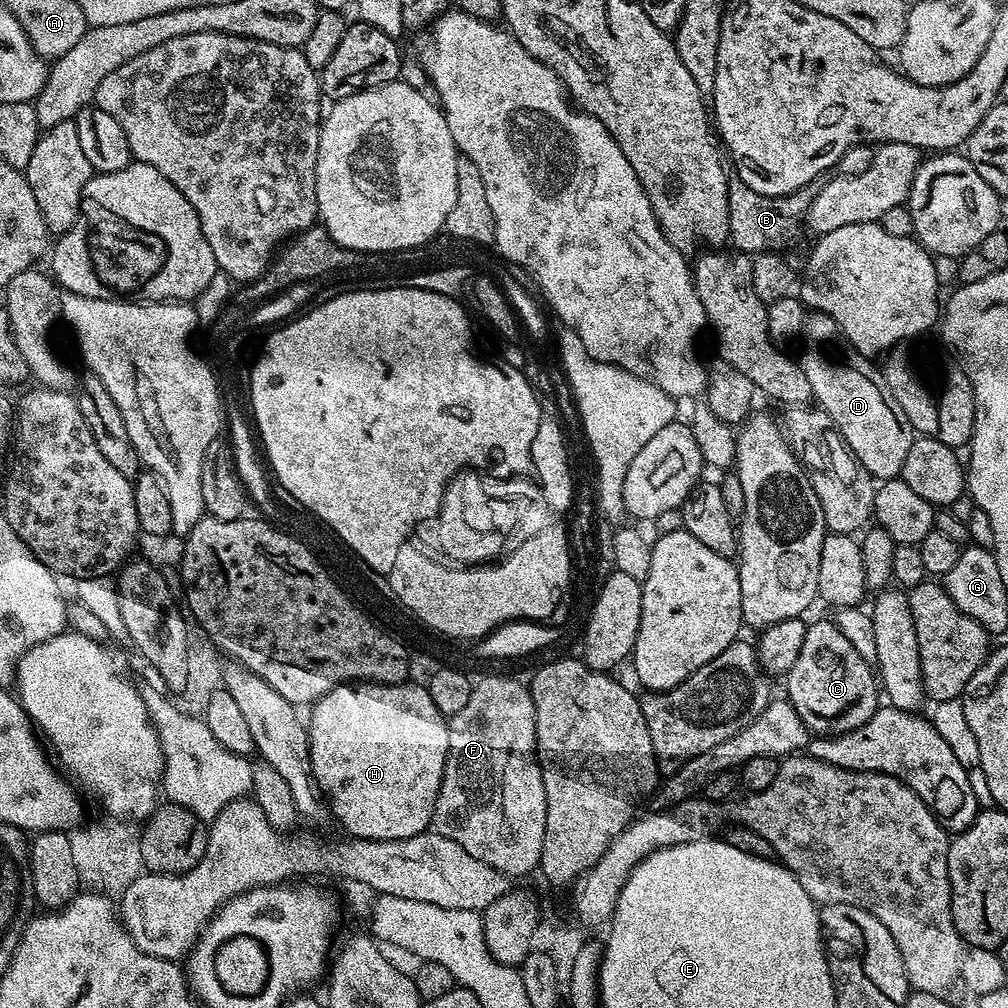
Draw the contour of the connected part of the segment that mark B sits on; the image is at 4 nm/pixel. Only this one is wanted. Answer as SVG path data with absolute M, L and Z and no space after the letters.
M738 178L728 182L728 235L735 251L749 254L788 250L800 236L800 228L805 227L806 217L814 202L818 188L815 183L807 184L796 192L785 196L767 196L750 190L746 182Z

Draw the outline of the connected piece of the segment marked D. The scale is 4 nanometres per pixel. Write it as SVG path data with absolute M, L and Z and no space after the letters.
M813 311L805 319L802 341L804 349L798 355L800 369L806 374L806 382L810 382L812 400L823 408L825 414L832 419L840 432L840 437L848 443L848 449L866 466L866 470L877 481L895 480L900 476L902 466L906 462L906 454L910 454L910 446L914 439L914 429L911 422L902 414L902 406L890 394L890 386L886 386L886 378L879 367L876 368L869 357L864 356L846 338L846 334L834 322L832 316L825 312Z

